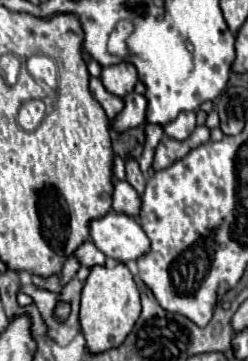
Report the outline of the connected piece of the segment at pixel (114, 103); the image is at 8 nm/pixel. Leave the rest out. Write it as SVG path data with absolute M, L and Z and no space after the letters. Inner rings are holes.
M92 78L92 80L90 80L90 92L92 92L94 100L104 108L104 112L106 112L106 116L108 116L108 122L112 124L114 118L116 118L116 114L122 112L124 100L122 100L120 96L116 96L116 94L110 94L98 78Z

